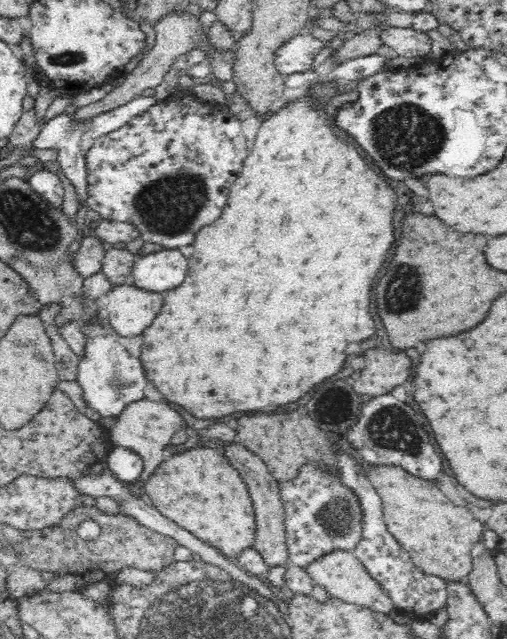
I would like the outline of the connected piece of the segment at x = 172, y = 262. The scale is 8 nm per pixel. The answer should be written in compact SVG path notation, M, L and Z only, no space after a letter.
M162 249L136 256L131 268L131 283L160 293L179 286L188 271L188 259L179 249Z

